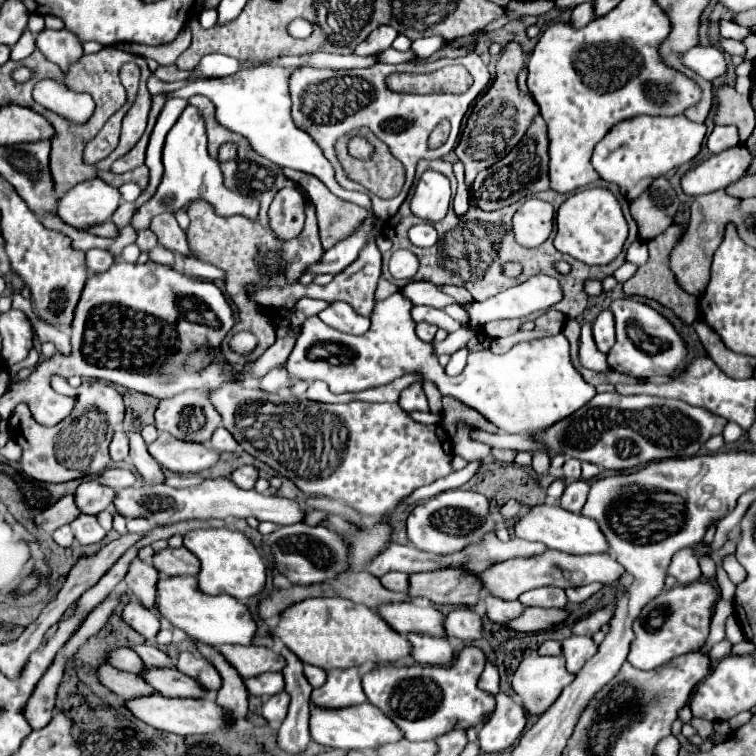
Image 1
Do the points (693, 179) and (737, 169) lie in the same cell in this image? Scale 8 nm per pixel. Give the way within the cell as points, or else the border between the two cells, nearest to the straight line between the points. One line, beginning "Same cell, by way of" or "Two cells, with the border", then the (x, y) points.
Same cell, by way of (734, 171)

